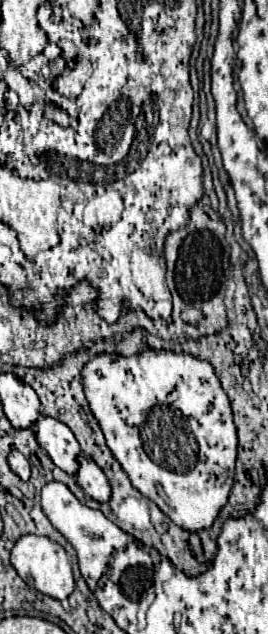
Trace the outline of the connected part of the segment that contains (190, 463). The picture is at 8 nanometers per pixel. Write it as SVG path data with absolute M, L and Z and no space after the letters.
M146 350L138 356L100 354L82 370L84 392L106 436L108 448L128 474L132 486L150 498L172 522L188 532L210 528L228 502L234 482L238 436L232 408L214 368L190 354Z

